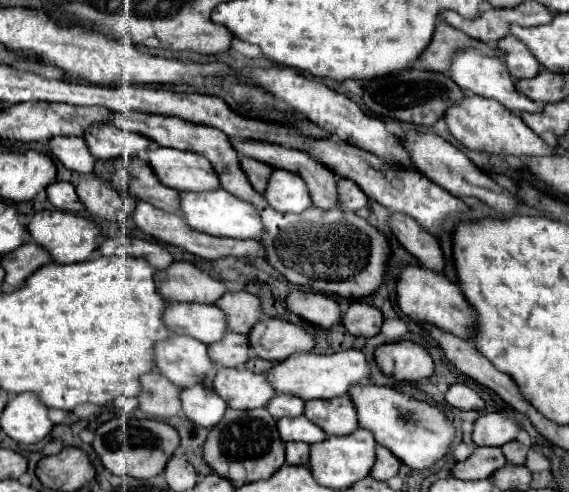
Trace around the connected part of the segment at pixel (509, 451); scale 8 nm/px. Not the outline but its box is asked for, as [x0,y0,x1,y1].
[502,442,530,464]

